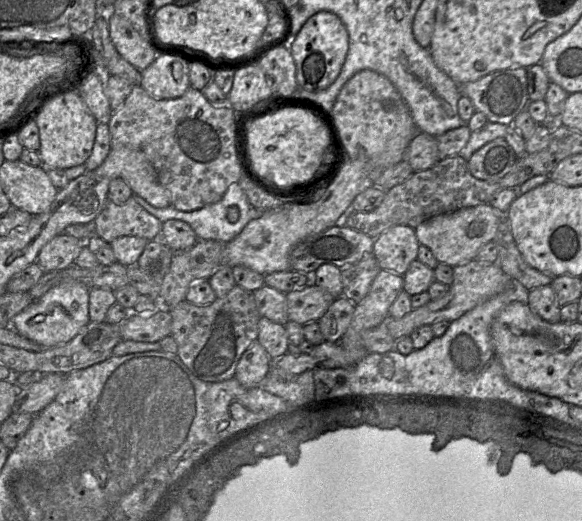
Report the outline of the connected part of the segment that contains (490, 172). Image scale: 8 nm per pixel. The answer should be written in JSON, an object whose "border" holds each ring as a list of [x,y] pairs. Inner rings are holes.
{"border":[[[497,138],[474,152],[467,163],[475,178],[493,182],[504,177],[517,159],[506,139]]]}

